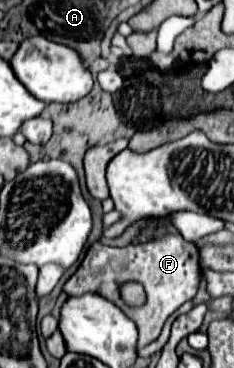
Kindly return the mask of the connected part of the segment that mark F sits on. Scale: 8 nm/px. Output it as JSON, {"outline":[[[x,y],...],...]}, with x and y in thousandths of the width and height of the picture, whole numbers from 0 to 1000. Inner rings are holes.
{"outline":[[[765,633],[697,639],[679,649],[594,660],[594,666],[543,666],[543,671],[517,671],[517,677],[449,666],[457,715],[449,715],[449,726],[406,731],[389,720],[389,704],[432,671],[440,671],[432,660],[389,666],[389,677],[372,682],[346,726],[278,769],[269,791],[295,807],[338,807],[338,802],[363,802],[363,796],[415,796],[415,802],[483,818],[500,834],[517,834],[517,845],[551,867],[568,867],[585,878],[594,943],[620,943],[620,938],[637,938],[645,927],[662,927],[679,916],[714,861],[748,840],[765,840],[791,818],[816,818],[842,802],[850,769],[868,758],[859,720],[850,720],[850,677],[833,671],[833,660],[799,660]],[[560,747],[603,747],[603,774],[611,774],[620,802],[628,802],[628,813],[603,834],[560,834],[517,807],[517,774],[534,764],[560,764]]]}

